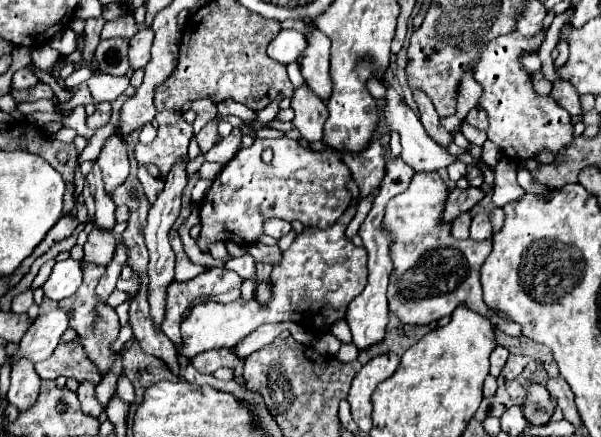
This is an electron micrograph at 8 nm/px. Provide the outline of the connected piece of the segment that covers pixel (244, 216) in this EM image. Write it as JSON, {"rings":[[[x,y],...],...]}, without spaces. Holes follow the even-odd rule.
{"rings":[[[290,138],[254,140],[250,148],[238,150],[204,196],[200,204],[202,232],[198,244],[202,250],[208,250],[212,242],[224,240],[252,244],[262,234],[262,222],[268,218],[282,218],[286,222],[300,220],[304,226],[328,228],[352,202],[346,188],[350,180],[352,174],[348,166],[334,150],[314,152]],[[266,148],[274,150],[270,164],[260,158]]]}

